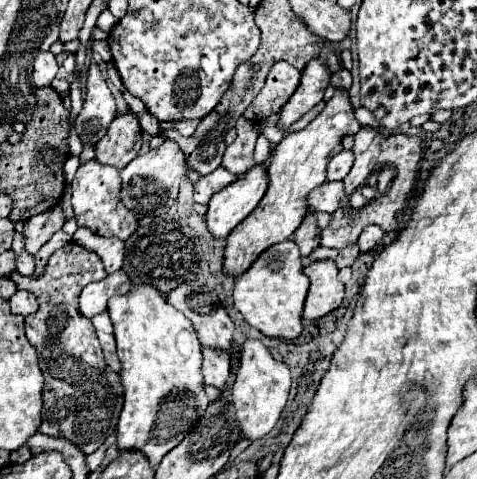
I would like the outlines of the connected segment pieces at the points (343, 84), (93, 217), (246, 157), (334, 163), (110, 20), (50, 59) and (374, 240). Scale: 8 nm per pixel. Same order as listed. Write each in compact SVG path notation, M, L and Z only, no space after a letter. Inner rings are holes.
M340 69L338 73L334 73L330 85L336 87L336 89L346 89L348 91L352 87L352 75L350 75L350 71L348 69Z
M96 161L80 165L72 181L72 207L78 227L86 227L94 235L102 237L128 239L138 229L138 215L120 203L120 189L122 189L122 179L118 169L102 167Z
M242 117L242 119L238 119L236 131L238 131L238 137L232 145L228 145L224 159L222 159L222 167L226 167L234 175L242 175L244 171L248 171L254 165L252 151L254 151L256 139L258 139L258 127L252 121L248 121L246 117Z
M340 151L338 155L334 155L328 163L328 181L342 181L348 171L352 169L354 163L354 153L352 151Z
M104 9L104 11L100 13L100 17L98 17L96 25L98 25L102 31L110 33L110 31L112 31L112 27L116 25L116 17L114 17L114 15L112 15L108 9Z
M46 51L46 53L38 53L36 55L36 67L32 71L32 81L36 87L50 87L52 79L56 77L58 73L58 63L56 63L56 57Z
M376 225L366 227L366 229L362 231L360 239L358 239L358 247L360 247L360 251L362 251L362 253L370 251L374 245L378 245L378 243L382 241L382 235L384 235L384 231L382 231L380 227L376 227Z

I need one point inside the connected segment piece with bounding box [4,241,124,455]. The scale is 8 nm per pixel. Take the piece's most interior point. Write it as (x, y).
(82, 403)

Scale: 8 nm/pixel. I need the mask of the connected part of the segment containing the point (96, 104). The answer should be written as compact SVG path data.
M96 65L88 71L88 87L84 107L78 113L74 127L82 145L96 145L108 131L112 119L116 117L116 101Z

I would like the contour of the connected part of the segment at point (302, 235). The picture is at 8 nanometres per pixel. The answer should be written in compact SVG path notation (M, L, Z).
M310 209L308 215L306 215L306 219L304 219L304 223L302 223L302 225L298 227L298 231L292 235L292 241L300 247L300 253L302 253L304 259L310 255L310 251L312 251L314 247L320 245L320 233L322 233L322 229L318 229L314 211Z

